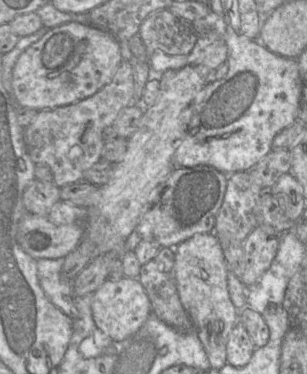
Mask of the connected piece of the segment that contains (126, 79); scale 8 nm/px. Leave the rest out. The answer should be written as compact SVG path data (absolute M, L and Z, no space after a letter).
M123 60L112 80L94 95L73 104L38 111L24 129L27 153L36 164L47 165L53 173L54 184L61 188L85 181L85 173L102 160L105 145L103 130L111 126L122 109L134 98L132 64Z

